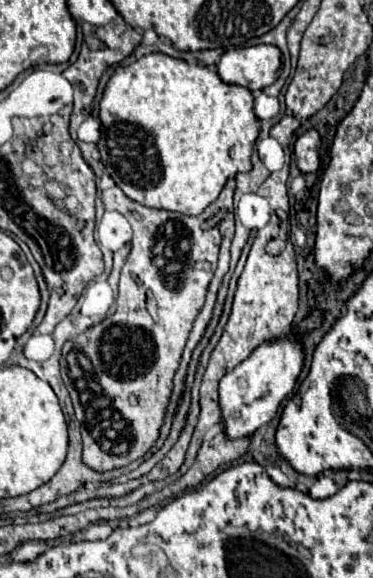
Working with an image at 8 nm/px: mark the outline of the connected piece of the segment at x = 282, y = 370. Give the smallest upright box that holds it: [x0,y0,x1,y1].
[220,335,304,439]

